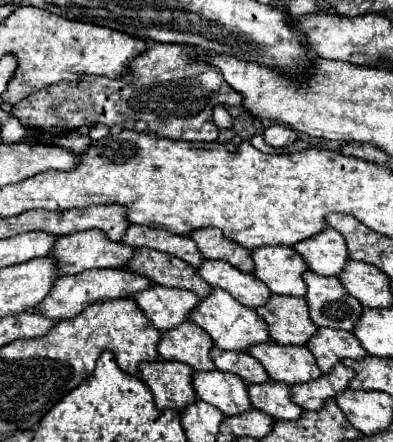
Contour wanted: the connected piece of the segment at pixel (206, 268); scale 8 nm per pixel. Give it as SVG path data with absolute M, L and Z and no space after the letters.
M204 260L196 272L210 284L218 286L232 294L234 300L238 300L244 306L256 308L260 304L266 304L266 300L272 296L260 280L252 274L244 274L238 268L232 268L232 264L226 264L224 260Z

